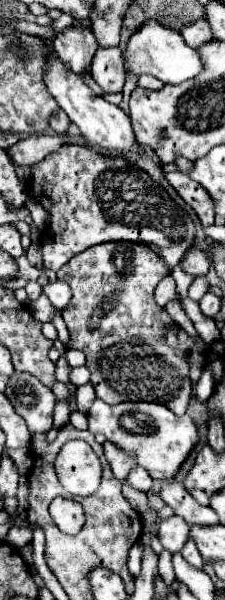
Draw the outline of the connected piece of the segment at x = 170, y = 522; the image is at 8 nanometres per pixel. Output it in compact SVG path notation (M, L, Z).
M173 515L159 525L159 539L167 551L171 553L181 551L189 539L189 525L185 523L183 517Z

